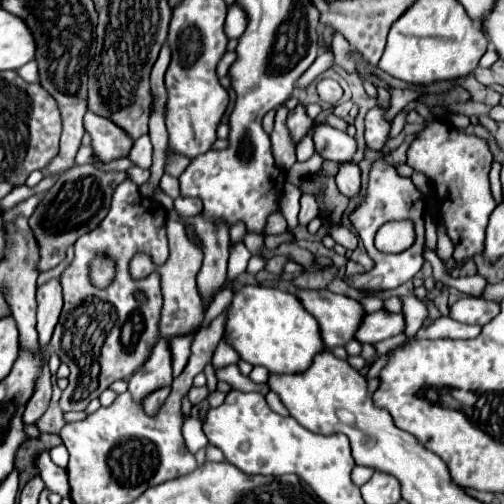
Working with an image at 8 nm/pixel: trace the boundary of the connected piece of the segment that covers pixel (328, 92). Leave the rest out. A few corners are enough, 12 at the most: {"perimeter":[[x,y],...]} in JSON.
{"perimeter":[[334,79],[316,83],[320,99],[334,105],[342,97],[342,87]]}

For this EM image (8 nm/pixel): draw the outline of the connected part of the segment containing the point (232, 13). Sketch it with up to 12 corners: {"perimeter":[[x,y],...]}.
{"perimeter":[[238,5],[228,7],[226,35],[238,39],[246,29],[246,15]]}

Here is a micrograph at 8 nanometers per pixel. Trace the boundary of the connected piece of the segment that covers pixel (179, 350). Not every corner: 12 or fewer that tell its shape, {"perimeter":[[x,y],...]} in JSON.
{"perimeter":[[194,333],[168,339],[172,351],[174,377],[188,363]]}

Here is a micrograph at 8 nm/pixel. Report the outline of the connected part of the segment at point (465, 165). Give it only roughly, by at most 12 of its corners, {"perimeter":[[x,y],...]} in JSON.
{"perimeter":[[430,121],[406,163],[434,181],[462,263],[496,207],[488,141]]}

